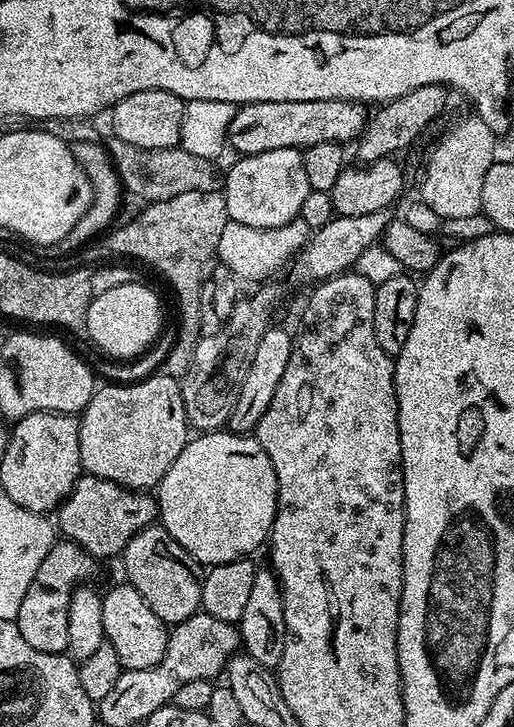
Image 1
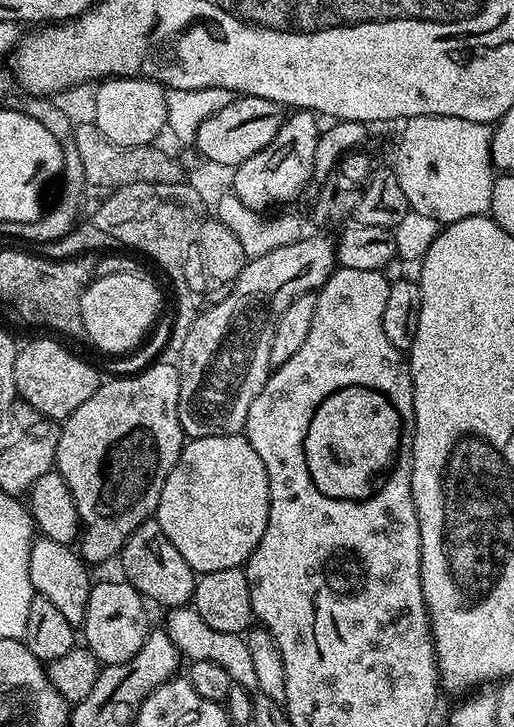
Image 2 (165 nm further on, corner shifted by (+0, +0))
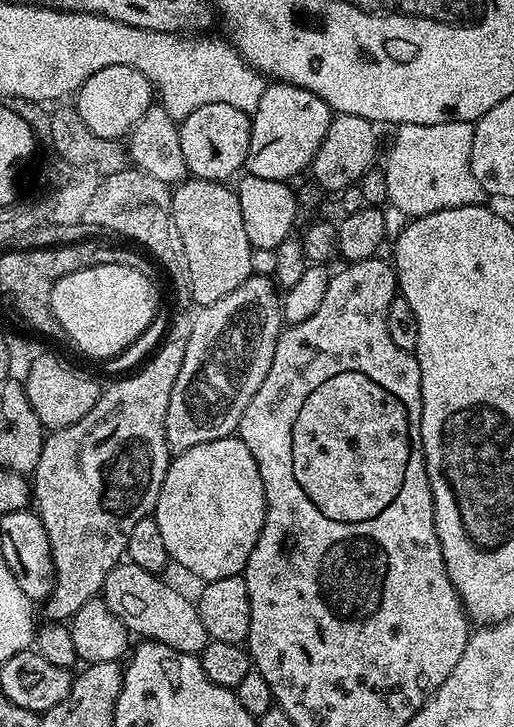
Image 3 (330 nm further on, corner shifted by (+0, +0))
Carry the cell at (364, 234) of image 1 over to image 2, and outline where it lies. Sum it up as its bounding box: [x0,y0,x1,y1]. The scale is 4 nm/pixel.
[178,235,338,437]

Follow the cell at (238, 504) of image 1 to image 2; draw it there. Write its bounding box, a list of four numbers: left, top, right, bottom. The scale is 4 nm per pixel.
[154,435,270,574]

